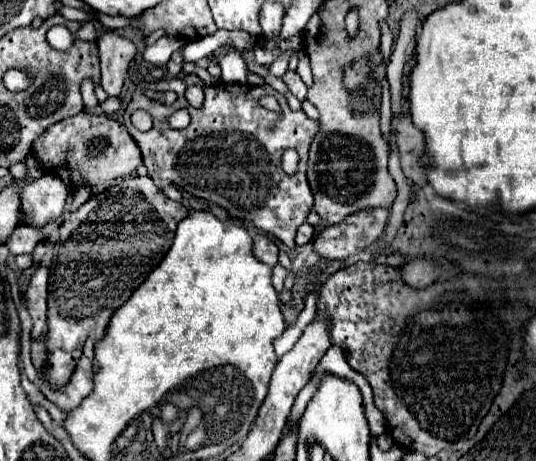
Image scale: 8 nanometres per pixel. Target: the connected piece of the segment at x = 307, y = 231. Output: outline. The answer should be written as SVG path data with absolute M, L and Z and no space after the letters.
M303 223L303 225L299 227L299 231L297 231L295 243L297 243L299 247L303 247L303 245L311 243L311 241L313 241L313 237L315 237L315 227L313 227L313 225L309 225L309 223Z

